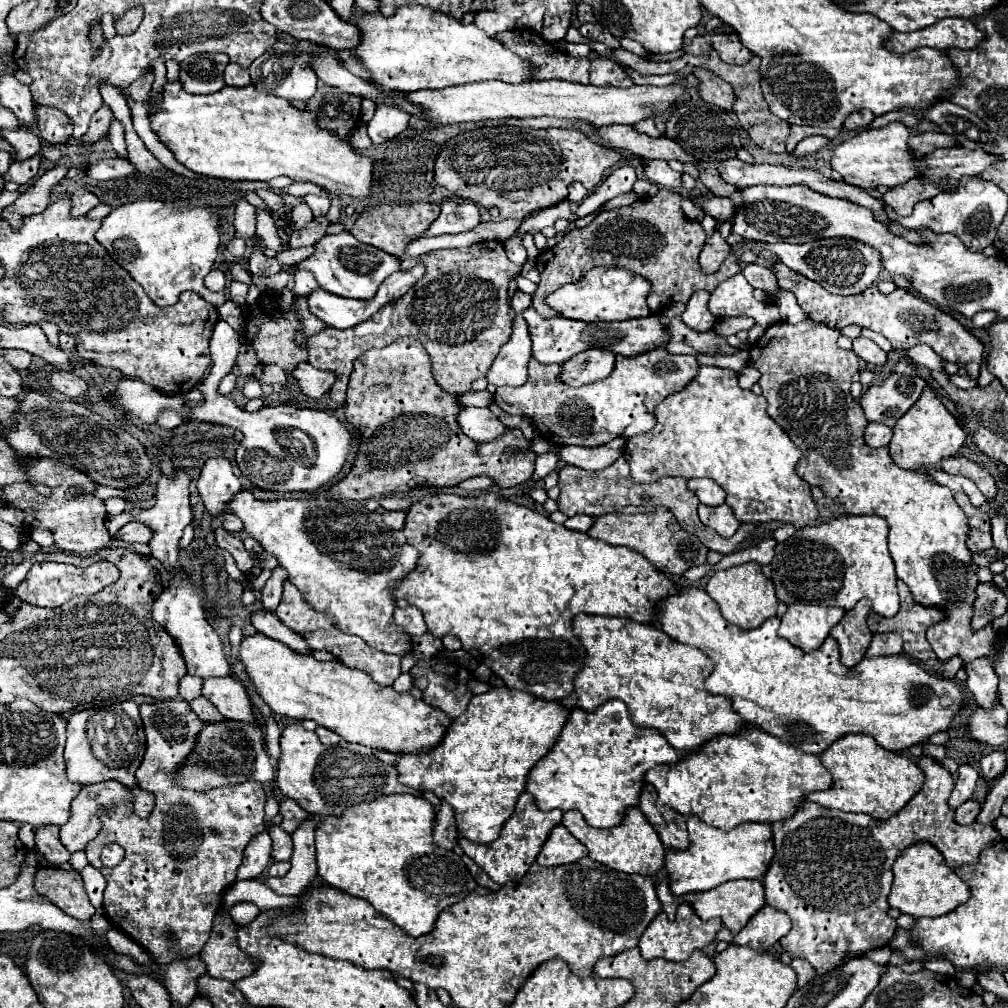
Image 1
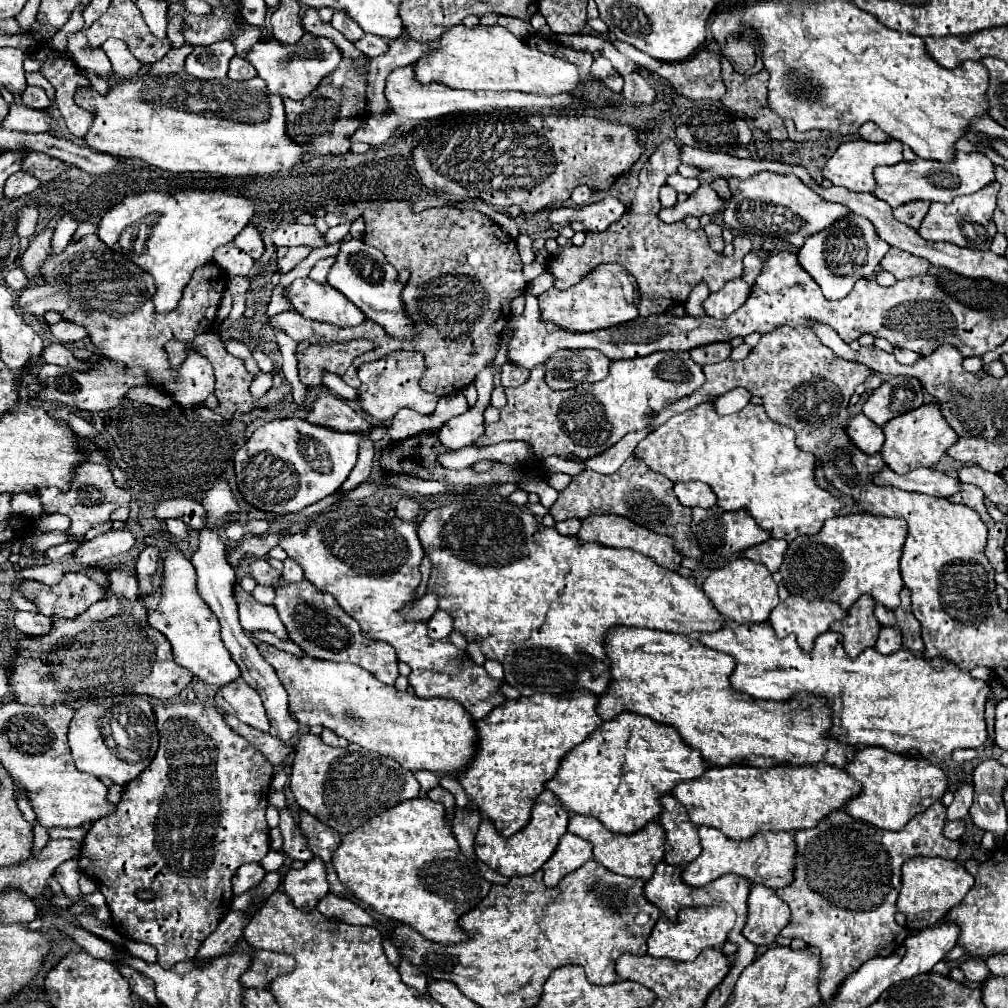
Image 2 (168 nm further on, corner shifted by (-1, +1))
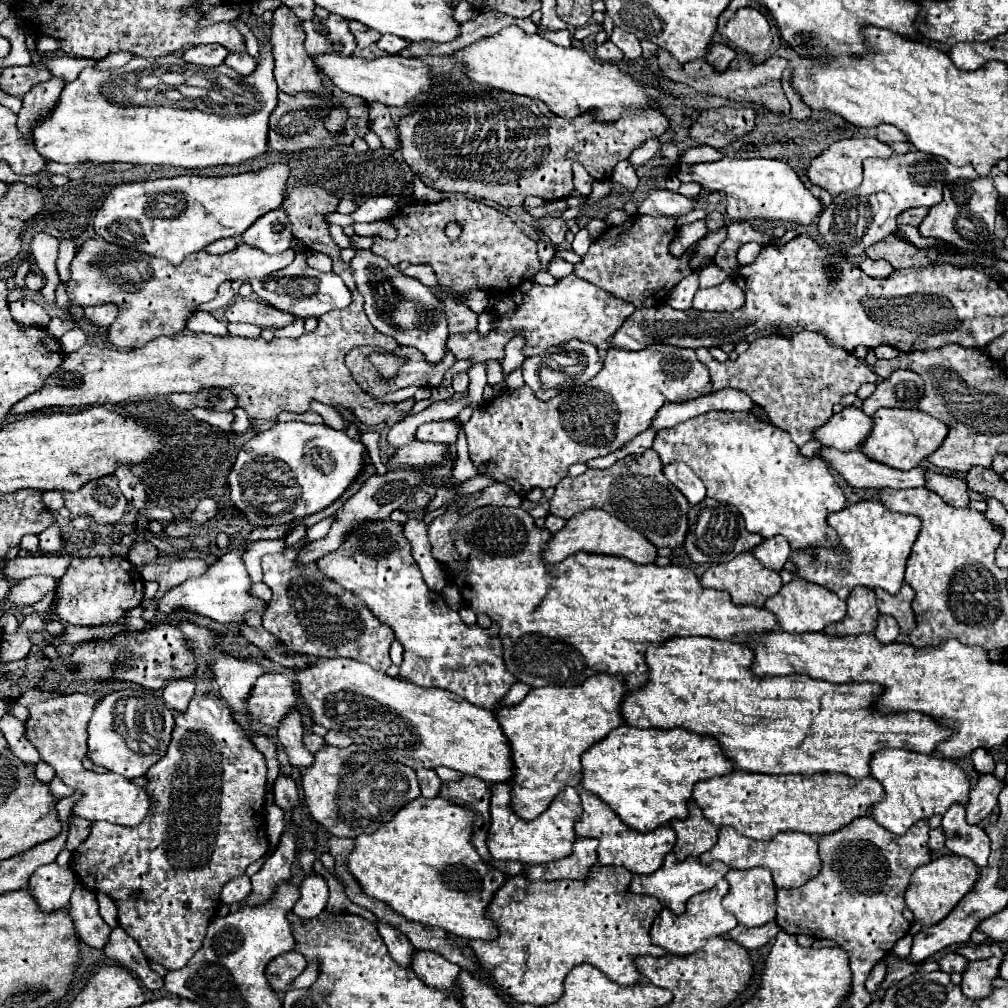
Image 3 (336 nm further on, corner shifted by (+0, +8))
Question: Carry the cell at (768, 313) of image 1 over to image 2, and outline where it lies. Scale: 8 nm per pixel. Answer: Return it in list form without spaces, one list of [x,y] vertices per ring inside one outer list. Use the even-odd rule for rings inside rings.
[[[733,279],[729,283],[725,283],[725,287],[719,289],[717,293],[711,293],[705,299],[703,309],[709,317],[727,319],[731,313],[735,313],[747,301],[749,291],[751,291],[751,287],[743,279]]]

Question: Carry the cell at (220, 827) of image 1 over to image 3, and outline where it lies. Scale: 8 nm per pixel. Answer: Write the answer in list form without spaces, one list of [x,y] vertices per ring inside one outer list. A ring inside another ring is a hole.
[[[196,694],[190,700],[190,706],[186,712],[176,714],[176,728],[172,732],[172,742],[168,746],[166,756],[156,762],[150,770],[148,770],[148,780],[150,784],[146,786],[150,798],[152,798],[152,808],[148,812],[148,816],[134,828],[126,828],[126,826],[116,826],[116,824],[104,824],[104,822],[96,822],[92,826],[90,836],[76,848],[72,860],[70,860],[70,868],[74,870],[74,874],[78,876],[78,882],[92,890],[92,892],[104,892],[106,896],[110,896],[116,902],[118,908],[118,922],[120,928],[124,928],[124,932],[128,932],[128,936],[132,936],[142,952],[146,954],[146,958],[150,962],[162,964],[168,970],[178,970],[184,968],[188,964],[188,960],[194,956],[194,952],[202,946],[202,940],[206,936],[206,928],[210,924],[210,920],[216,916],[216,908],[220,906],[220,890],[222,886],[236,878],[242,876],[246,866],[256,862],[258,858],[264,856],[264,852],[268,850],[268,836],[266,836],[266,812],[264,812],[264,794],[266,794],[266,762],[264,756],[254,748],[252,742],[246,740],[244,730],[232,720],[230,708],[224,700],[210,696],[210,694]]]

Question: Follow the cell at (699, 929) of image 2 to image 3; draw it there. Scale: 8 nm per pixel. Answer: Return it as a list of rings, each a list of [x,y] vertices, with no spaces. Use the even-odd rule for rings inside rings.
[[[720,880],[720,884],[716,884],[712,890],[708,892],[702,892],[702,894],[696,894],[688,900],[688,906],[686,906],[686,912],[684,914],[674,914],[670,908],[664,908],[658,918],[654,920],[652,924],[652,930],[650,930],[650,938],[656,946],[662,946],[664,950],[668,950],[670,954],[694,954],[698,952],[708,938],[712,936],[724,936],[728,934],[738,922],[736,918],[724,910],[722,906],[722,898],[728,894],[728,882],[726,880]]]

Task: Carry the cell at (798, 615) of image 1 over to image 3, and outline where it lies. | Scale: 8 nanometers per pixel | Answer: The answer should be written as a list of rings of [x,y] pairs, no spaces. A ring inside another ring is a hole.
[[[798,576],[792,578],[792,582],[784,584],[778,594],[770,596],[764,604],[770,612],[776,614],[778,624],[784,632],[822,632],[828,624],[840,622],[846,614],[846,602],[840,600],[834,592],[828,588],[822,588],[818,584],[810,584],[808,580],[800,580]]]

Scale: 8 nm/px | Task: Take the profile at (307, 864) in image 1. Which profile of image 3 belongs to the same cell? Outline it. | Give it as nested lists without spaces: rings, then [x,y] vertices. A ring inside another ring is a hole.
[[[310,874],[302,884],[300,884],[300,900],[294,906],[294,914],[310,920],[316,918],[328,902],[328,886],[322,876]]]

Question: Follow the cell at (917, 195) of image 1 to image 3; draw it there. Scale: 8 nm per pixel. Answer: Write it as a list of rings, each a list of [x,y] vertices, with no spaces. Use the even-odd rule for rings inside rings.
[[[908,208],[904,210],[900,216],[898,216],[898,224],[912,224],[912,226],[918,226],[924,216],[928,214],[928,208]]]

